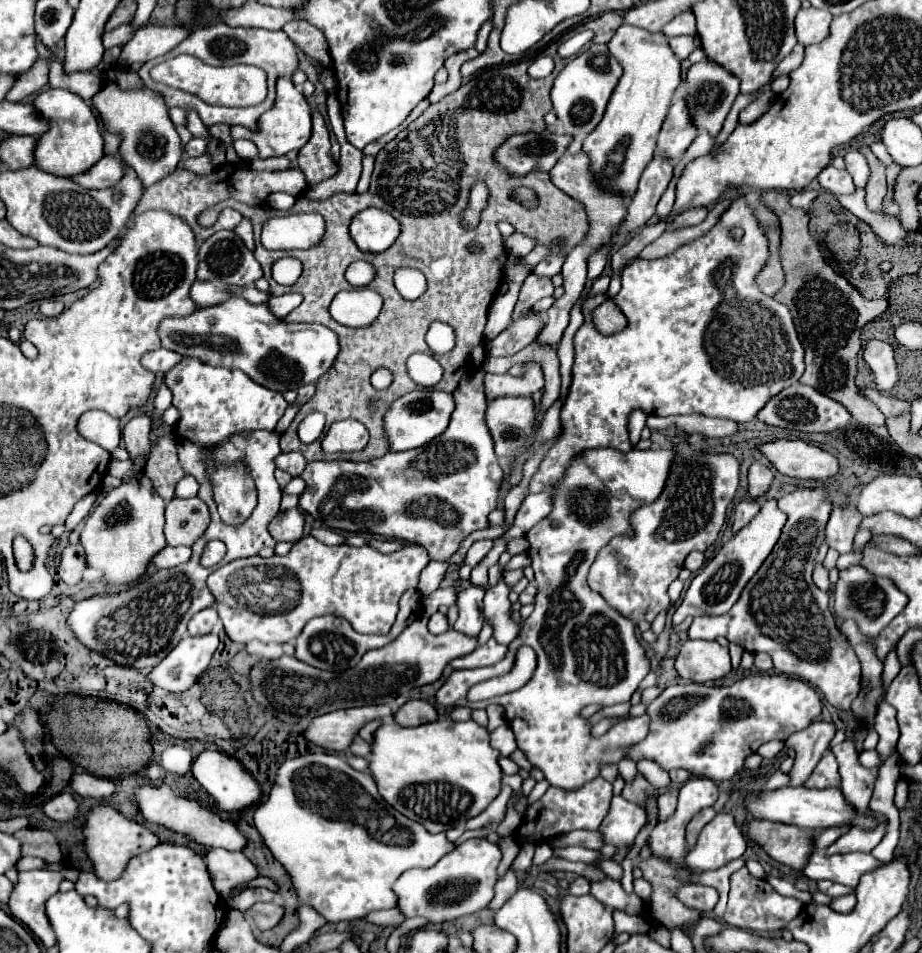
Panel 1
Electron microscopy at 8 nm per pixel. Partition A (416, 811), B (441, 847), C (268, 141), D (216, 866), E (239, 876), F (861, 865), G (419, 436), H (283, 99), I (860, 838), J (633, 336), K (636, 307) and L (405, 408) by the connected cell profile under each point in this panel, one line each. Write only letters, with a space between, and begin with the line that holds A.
A
B
C H
D E
F
G L
I
J K

